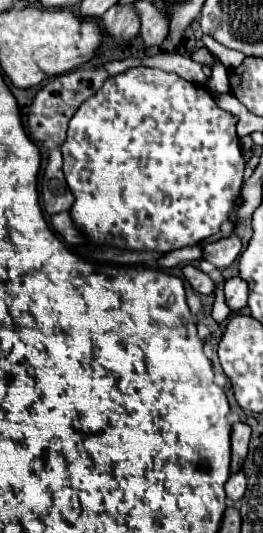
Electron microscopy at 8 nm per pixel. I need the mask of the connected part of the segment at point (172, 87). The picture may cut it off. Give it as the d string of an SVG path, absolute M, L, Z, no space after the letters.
M130 68L122 74L110 76L104 86L86 102L82 102L82 106L76 110L76 114L70 120L70 128L68 128L68 138L62 144L62 158L64 158L64 176L66 182L76 198L70 216L74 220L74 224L78 226L78 230L92 242L96 244L104 244L104 242L112 242L116 238L122 238L122 248L128 250L160 250L160 252L172 252L178 250L182 246L192 246L198 242L204 242L212 236L216 236L220 232L220 224L228 218L228 210L232 210L236 196L240 192L242 186L242 174L244 174L244 158L242 158L242 150L240 150L240 140L236 134L236 116L218 108L216 100L212 98L212 94L202 86L202 84L194 84L188 82L184 78L180 78L178 74L172 72L164 72L158 68Z

